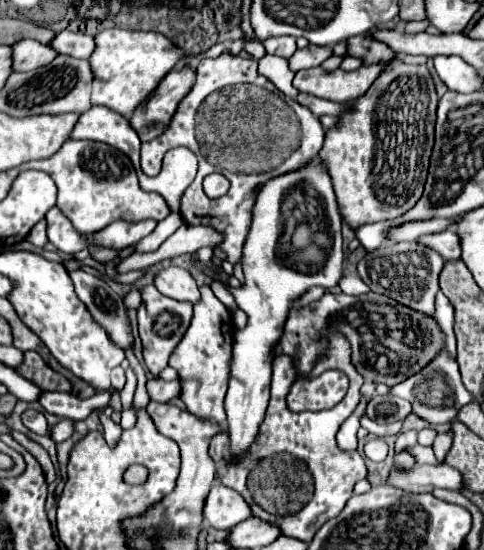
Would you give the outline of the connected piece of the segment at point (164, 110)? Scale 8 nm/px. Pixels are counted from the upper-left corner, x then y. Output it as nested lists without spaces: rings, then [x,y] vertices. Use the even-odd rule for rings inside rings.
[[[186,65],[182,69],[172,69],[158,85],[158,89],[136,107],[130,123],[142,141],[152,141],[162,135],[176,113],[176,107],[188,89],[196,83],[196,69]]]

